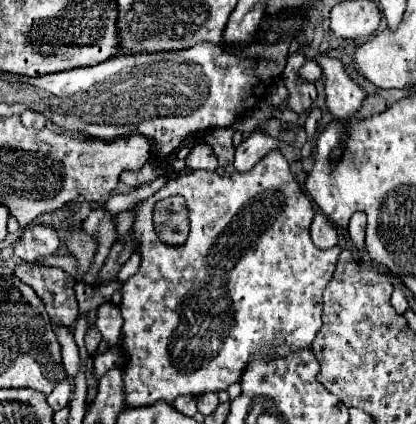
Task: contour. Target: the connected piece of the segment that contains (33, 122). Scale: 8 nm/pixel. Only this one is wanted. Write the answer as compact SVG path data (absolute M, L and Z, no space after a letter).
M26 111L20 119L22 119L22 125L32 127L32 129L42 129L46 125L46 117L40 113L34 113L34 111Z

